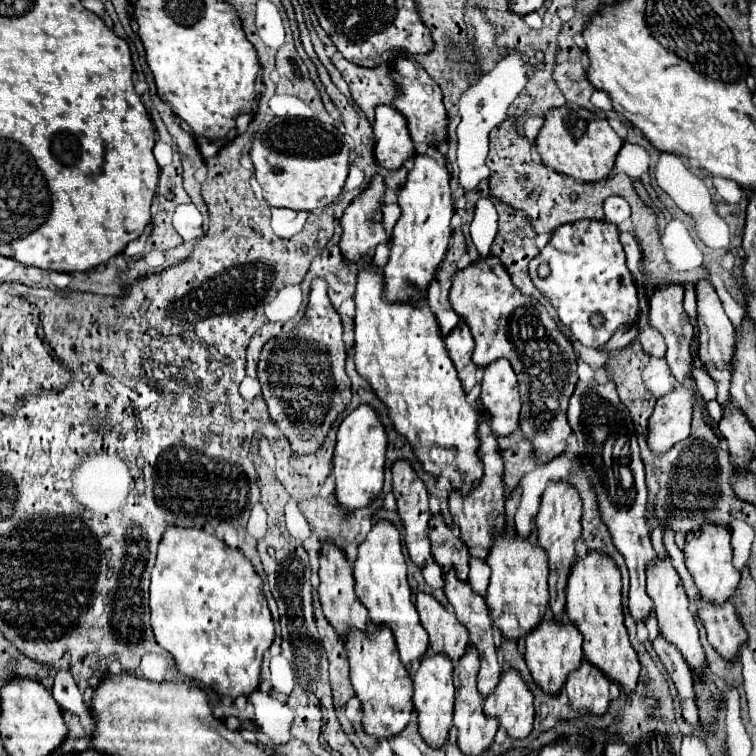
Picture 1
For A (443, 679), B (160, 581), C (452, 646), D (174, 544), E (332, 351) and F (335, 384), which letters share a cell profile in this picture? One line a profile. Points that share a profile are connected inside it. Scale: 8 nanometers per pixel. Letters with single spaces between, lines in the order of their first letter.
A
B D
C
E F

